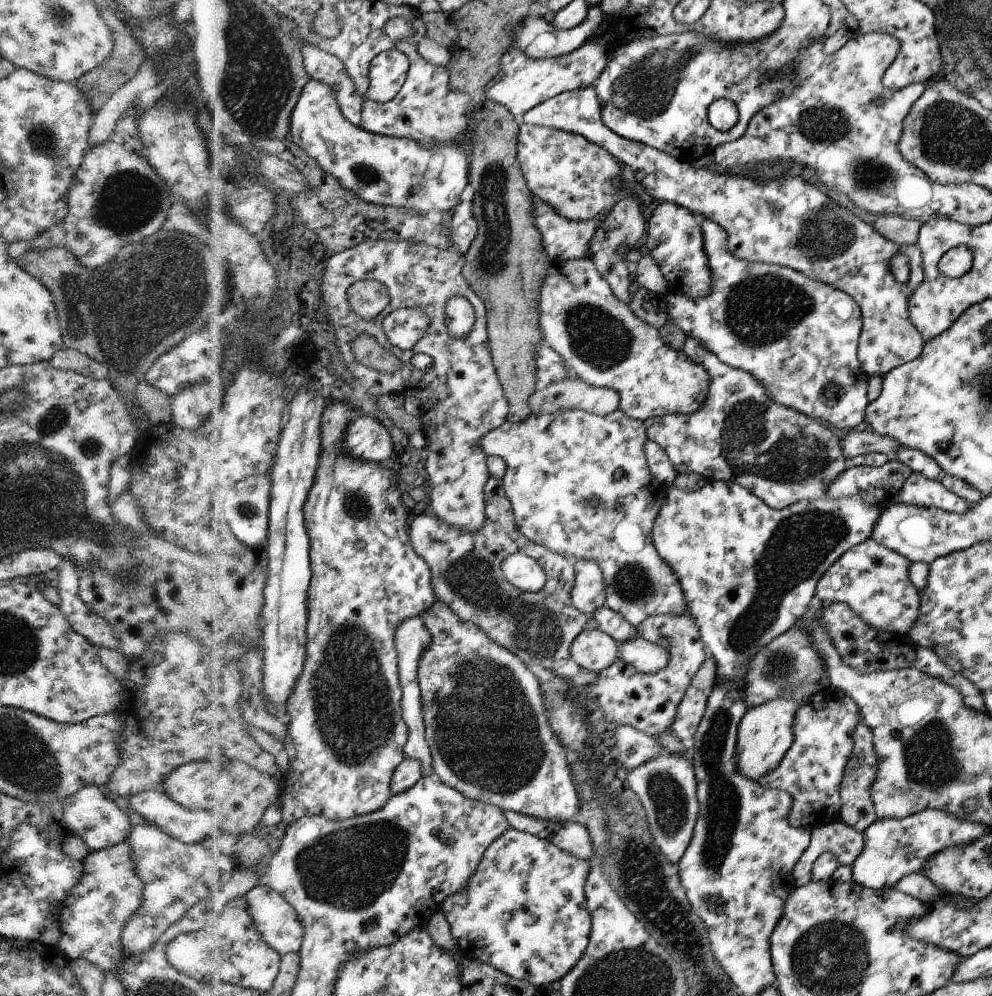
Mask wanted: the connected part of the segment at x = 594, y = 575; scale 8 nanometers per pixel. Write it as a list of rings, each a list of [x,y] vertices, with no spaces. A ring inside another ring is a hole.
[[[577,559],[574,566],[576,578],[570,592],[573,604],[580,612],[592,616],[605,606],[608,598],[604,572],[596,560]]]

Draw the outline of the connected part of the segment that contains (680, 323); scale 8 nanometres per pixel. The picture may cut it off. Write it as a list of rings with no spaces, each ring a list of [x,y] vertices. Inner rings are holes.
[[[708,218],[701,219],[702,228],[704,230],[705,253],[709,257],[709,267],[713,271],[713,290],[704,296],[704,298],[688,298],[682,294],[666,293],[667,312],[669,320],[672,321],[678,328],[681,328],[687,336],[697,339],[706,347],[706,350],[717,355],[723,363],[740,370],[745,370],[748,374],[753,374],[753,377],[760,380],[765,385],[765,390],[774,402],[780,406],[792,407],[792,410],[797,410],[800,414],[805,414],[810,418],[818,418],[819,421],[827,422],[835,426],[835,428],[854,428],[866,418],[866,409],[869,408],[870,400],[866,396],[868,392],[868,377],[869,375],[861,368],[861,363],[858,360],[858,345],[860,334],[862,334],[862,314],[859,304],[845,291],[838,290],[837,287],[830,286],[825,282],[815,281],[811,278],[806,278],[805,274],[791,269],[790,267],[764,264],[763,262],[748,262],[736,258],[730,254],[728,245],[728,231],[725,227],[720,226],[717,222],[712,222]]]

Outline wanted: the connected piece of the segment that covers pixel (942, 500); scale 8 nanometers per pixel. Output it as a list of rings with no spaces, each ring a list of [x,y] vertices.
[[[913,473],[896,500],[918,506],[932,506],[951,513],[968,513],[973,506],[936,479]]]

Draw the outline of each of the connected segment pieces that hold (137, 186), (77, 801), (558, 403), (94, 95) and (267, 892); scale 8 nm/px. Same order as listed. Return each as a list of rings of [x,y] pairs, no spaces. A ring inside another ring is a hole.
[[[108,140],[86,151],[86,156],[72,178],[72,186],[68,190],[68,214],[63,225],[67,232],[67,247],[86,268],[98,268],[110,262],[121,248],[154,236],[163,229],[168,216],[172,194],[166,181],[152,168],[145,158],[138,153],[126,150],[122,142]]]
[[[84,786],[78,794],[66,798],[63,802],[64,824],[74,832],[74,835],[82,838],[89,846],[90,851],[104,850],[129,838],[133,830],[130,817],[114,803],[106,798],[99,786]]]
[[[572,375],[562,382],[554,382],[553,385],[546,386],[544,390],[536,389],[530,407],[533,408],[534,413],[540,414],[556,414],[561,413],[562,410],[585,410],[590,411],[590,414],[608,416],[620,408],[620,395],[614,389],[590,386],[589,383]]]
[[[98,2],[98,6],[100,16],[113,32],[113,37],[115,38],[114,46],[106,60],[100,62],[98,66],[95,66],[90,72],[86,72],[74,82],[78,90],[81,90],[86,96],[86,100],[90,102],[90,106],[95,112],[102,108],[108,102],[108,99],[114,96],[124,84],[130,82],[138,72],[140,65],[146,61],[146,55],[144,50],[142,50],[142,46],[140,46],[140,42],[132,36],[130,28],[117,16],[113,8],[102,2]]]
[[[258,885],[246,894],[249,900],[250,911],[253,912],[254,922],[258,930],[265,936],[266,942],[270,943],[278,952],[283,955],[301,954],[304,948],[306,937],[309,931],[302,922],[301,914],[294,908],[289,899],[284,898],[280,892],[270,886]]]

